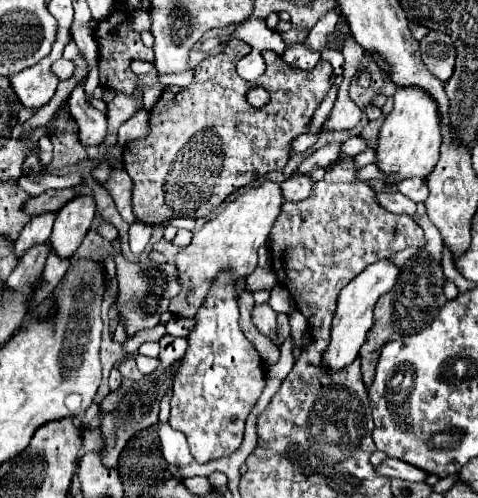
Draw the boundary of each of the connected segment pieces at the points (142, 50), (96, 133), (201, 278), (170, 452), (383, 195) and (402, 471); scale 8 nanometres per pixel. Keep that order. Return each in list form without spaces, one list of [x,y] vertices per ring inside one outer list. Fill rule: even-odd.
[[[115,6],[113,14],[109,14],[109,18],[99,22],[99,26],[95,30],[95,38],[97,38],[97,44],[99,44],[99,76],[101,76],[101,86],[103,88],[111,88],[115,92],[129,94],[129,96],[135,94],[135,90],[139,88],[139,80],[131,72],[129,64],[133,60],[153,62],[153,56],[151,56],[151,50],[141,42],[139,34],[129,28],[129,14],[125,12],[123,6]]]
[[[83,84],[75,87],[67,102],[71,106],[71,118],[79,124],[81,146],[99,146],[107,134],[107,118],[87,104]]]
[[[263,182],[257,188],[247,190],[225,206],[225,210],[209,220],[199,232],[193,234],[193,240],[175,256],[175,274],[179,280],[179,294],[171,298],[169,312],[173,316],[195,316],[203,300],[209,294],[209,288],[217,280],[219,272],[229,272],[233,282],[247,278],[257,268],[257,250],[265,244],[273,222],[281,214],[281,190],[275,182]]]
[[[159,422],[159,438],[161,438],[161,452],[167,464],[183,466],[193,460],[185,434],[173,430],[169,424]]]
[[[379,192],[377,202],[393,214],[413,214],[415,210],[415,202],[401,192]]]
[[[385,458],[379,466],[375,466],[375,472],[387,478],[401,478],[401,480],[409,480],[409,482],[425,482],[427,474],[423,470],[417,470],[415,466],[409,466],[407,462],[401,460],[393,460],[393,458]]]

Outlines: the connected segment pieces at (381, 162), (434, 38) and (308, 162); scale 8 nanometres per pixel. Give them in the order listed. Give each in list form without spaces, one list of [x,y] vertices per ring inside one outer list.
[[[397,90],[395,106],[387,114],[377,136],[377,166],[393,182],[417,176],[427,178],[437,164],[437,154],[441,146],[441,122],[437,118],[437,108],[427,94],[421,90]]]
[[[429,32],[421,40],[423,64],[445,84],[455,70],[455,46],[453,40],[443,32]]]
[[[333,142],[333,144],[329,144],[329,146],[321,148],[321,150],[313,152],[311,156],[307,156],[307,158],[295,168],[293,174],[311,174],[311,172],[317,170],[317,168],[329,166],[329,164],[339,156],[339,148],[341,148],[341,144],[339,144],[339,142]]]

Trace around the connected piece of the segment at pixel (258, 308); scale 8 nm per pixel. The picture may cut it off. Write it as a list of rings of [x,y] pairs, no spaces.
[[[255,304],[251,316],[253,316],[253,324],[255,324],[267,338],[273,340],[273,334],[275,334],[275,330],[277,330],[277,322],[275,322],[277,314],[273,312],[273,308],[271,308],[269,304]]]

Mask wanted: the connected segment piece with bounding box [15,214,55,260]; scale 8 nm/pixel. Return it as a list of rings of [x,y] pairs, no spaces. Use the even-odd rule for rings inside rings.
[[[41,214],[41,216],[33,216],[31,222],[27,224],[27,228],[19,234],[17,244],[15,244],[15,256],[17,260],[35,244],[43,244],[53,228],[55,222],[55,214]]]

